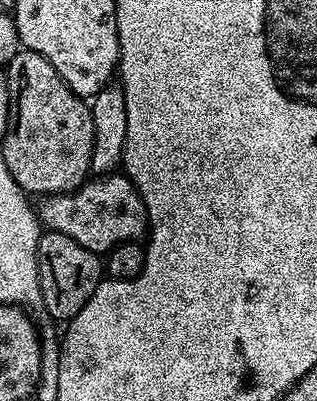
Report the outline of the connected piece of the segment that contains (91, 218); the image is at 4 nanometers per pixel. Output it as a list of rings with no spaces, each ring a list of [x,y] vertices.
[[[116,171],[110,175],[99,175],[94,179],[88,179],[74,189],[72,193],[51,195],[46,198],[43,206],[38,206],[37,216],[48,230],[60,232],[69,238],[76,240],[81,247],[98,255],[106,255],[126,241],[138,242],[148,232],[147,206],[139,198],[139,192],[131,178],[122,172]]]

